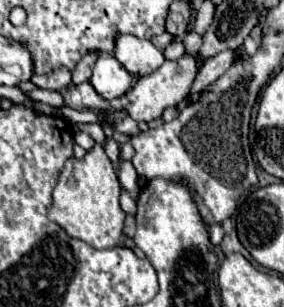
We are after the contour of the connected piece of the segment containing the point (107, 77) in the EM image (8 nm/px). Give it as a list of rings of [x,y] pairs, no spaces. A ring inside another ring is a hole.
[[[104,54],[94,64],[90,84],[104,100],[116,100],[132,90],[132,76],[112,54]]]

